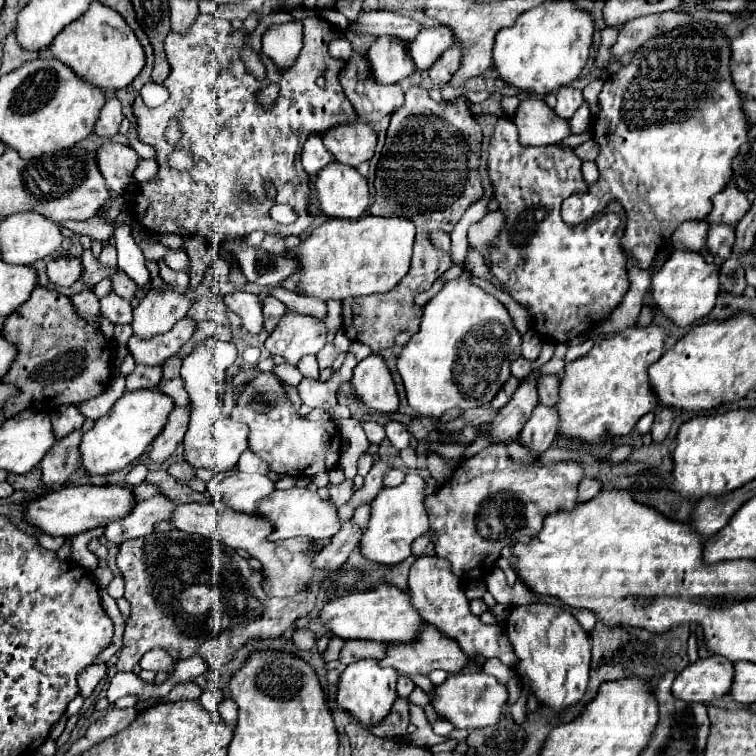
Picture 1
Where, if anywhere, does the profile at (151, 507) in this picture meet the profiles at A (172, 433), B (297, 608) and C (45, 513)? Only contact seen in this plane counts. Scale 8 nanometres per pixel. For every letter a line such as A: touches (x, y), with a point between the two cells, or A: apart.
A: apart
B: touches (135, 538)
C: touches (122, 516)

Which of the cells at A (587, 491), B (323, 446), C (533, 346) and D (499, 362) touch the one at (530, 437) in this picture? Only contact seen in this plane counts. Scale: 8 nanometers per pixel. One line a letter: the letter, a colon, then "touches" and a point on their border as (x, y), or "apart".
A: apart
B: apart
C: apart
D: apart

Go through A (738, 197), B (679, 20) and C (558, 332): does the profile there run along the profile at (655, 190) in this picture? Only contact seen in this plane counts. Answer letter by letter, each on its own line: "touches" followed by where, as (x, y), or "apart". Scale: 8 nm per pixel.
A: touches (712, 196)
B: touches (663, 34)
C: touches (589, 219)

